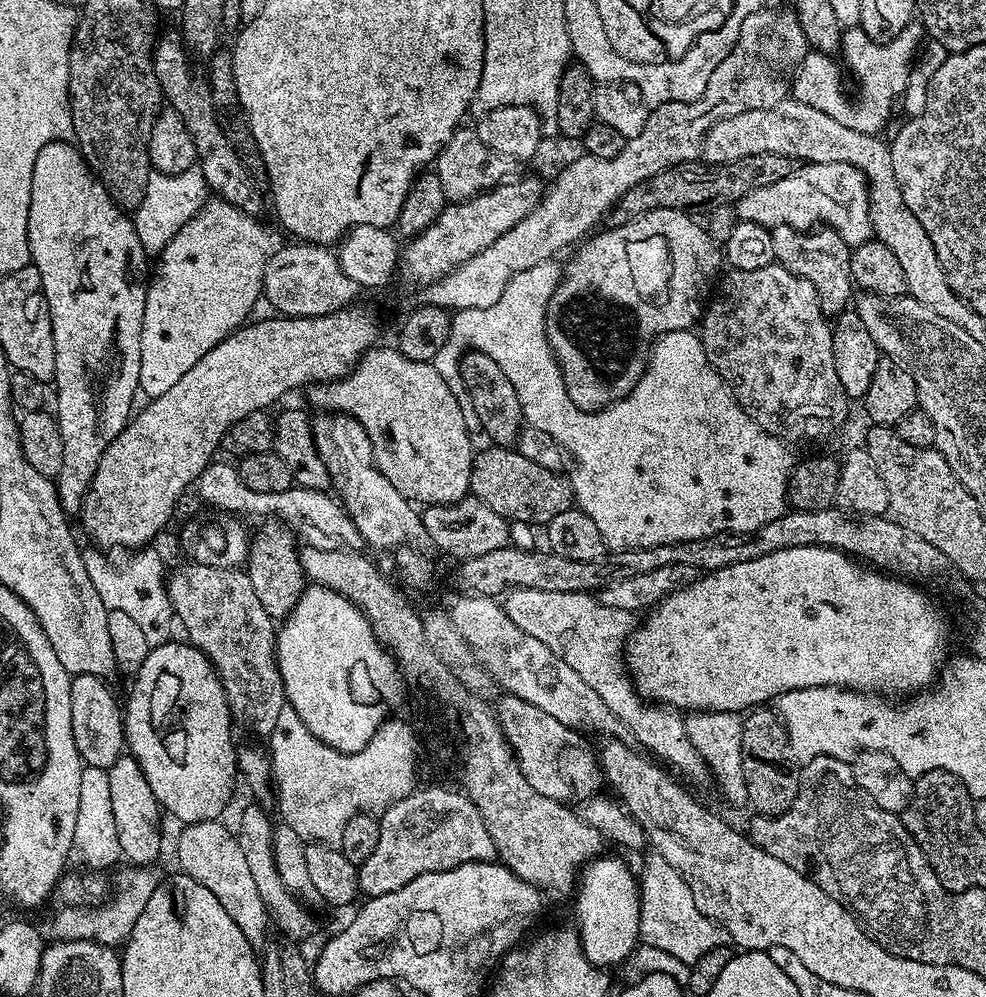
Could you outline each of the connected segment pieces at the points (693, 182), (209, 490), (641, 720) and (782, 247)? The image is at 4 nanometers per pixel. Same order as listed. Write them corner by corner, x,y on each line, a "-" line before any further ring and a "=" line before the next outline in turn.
758,154
735,160
729,164
705,164
703,159
687,160
681,164
670,166
634,186
620,199
619,204
612,209
610,220
613,225
624,224
631,217
645,216
650,210
665,208
688,212
692,208
707,209
717,204
735,205
750,190
758,186
766,186
770,182
778,182
794,167
793,161
786,156
774,154
=
213,462
209,464
208,469
201,474
198,481
200,496
210,507
217,508
220,512
233,512
236,515
233,517
236,518
244,518
240,516
268,516
264,518
271,518
273,521
279,522
283,527
295,533
310,548
343,552
361,547
360,532
354,526
352,519
348,517
348,511
345,510
343,504
340,503
335,495
329,494
327,491
319,492
318,490
310,490
299,486
287,488
278,494
258,494
258,490
250,490
250,486
246,486
246,482
242,482
239,471
233,465
231,468
228,464
220,463
=
513,588
503,597
502,603
504,612
510,618
510,622
518,626
518,630
530,634
530,638
538,638
542,646
546,646
554,656
559,656
562,662
566,662
566,666
570,666
570,670
574,670
574,674
578,674
578,678
582,678
582,682
586,682
586,686
590,686
594,694
598,694
598,698
602,698
602,702
610,706
610,710
621,720
630,736
632,732
637,745
642,744
640,746
649,753
657,752
652,754
659,757
661,761
669,760
670,763
677,764
692,780
709,779
710,773
702,754
694,750
694,742
690,742
686,734
684,716
677,709
649,702
639,696
636,687
632,684
632,677
626,671
624,646
628,643
634,627
633,613
614,610
614,606
606,606
595,595
586,592
551,592
533,588
=
778,226
771,229
774,238
774,254
776,263
786,270
806,278
814,290
818,290
818,302
824,315
835,318
849,307
853,299
854,281
850,274
850,258
852,248
831,228
821,227
819,230
801,230
790,226

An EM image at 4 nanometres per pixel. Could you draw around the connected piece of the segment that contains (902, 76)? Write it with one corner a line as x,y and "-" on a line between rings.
919,22
907,24
892,40
877,42
867,38
856,41
857,33
852,30
843,33
842,55
850,67
856,71
860,79
860,93
851,104
844,88
840,85
840,68
827,52
810,50
804,61
796,69
792,78
791,99
802,102
806,106
814,106
814,110
822,110
822,114
830,114
834,122
842,122
842,126
850,126
850,130
861,132
867,136
883,133
887,120
894,115
895,106
906,90
908,75
918,53
921,51
920,39
925,39
924,25

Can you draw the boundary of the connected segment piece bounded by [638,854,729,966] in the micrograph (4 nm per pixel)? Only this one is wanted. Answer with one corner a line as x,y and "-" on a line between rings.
649,854
644,860
644,869
638,872
640,886
640,940
650,947
681,960
684,966
691,966
695,960
702,958
715,948
723,948
729,943
728,931
715,924
702,910
698,910
694,902
694,894
690,894
690,886
666,862
666,858

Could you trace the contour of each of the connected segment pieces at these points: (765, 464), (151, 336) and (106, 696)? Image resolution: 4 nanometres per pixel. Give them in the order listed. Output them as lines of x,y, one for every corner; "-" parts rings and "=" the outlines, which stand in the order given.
555,259
547,260
538,266
530,266
530,270
522,270
522,274
514,274
514,278
510,278
510,282
506,286
506,290
502,290
502,298
498,298
498,302
494,302
494,306
459,309
451,317
451,335
456,340
458,338
462,343
468,344
464,346
467,346
471,351
481,352
487,356
490,354
490,348
494,348
494,344
496,344
498,352
491,352
491,354
494,354
494,362
498,362
498,366
502,366
502,374
510,374
510,382
515,390
522,390
522,402
532,404
530,406
532,408
532,420
527,427
546,433
554,443
560,445
561,449
571,459
572,456
576,459
576,469
573,470
572,476
570,475
575,507
586,513
594,521
594,526
598,526
598,534
602,534
605,545
612,550
653,548
663,544
686,542
694,538
706,538
710,534
718,534
719,532
758,530
758,526
766,526
766,522
774,522
774,518
778,518
789,507
788,479
792,469
798,463
797,457
792,457
791,450
787,448
789,445
781,437
770,436
766,430
762,430
762,426
758,426
758,422
754,422
754,418
750,418
748,412
743,410
737,411
736,441
732,444
732,428
728,425
730,389
724,383
723,378
710,366
704,348
700,347
700,337
695,331
665,332
664,335
657,336
655,340
651,341
650,351
646,356
647,364
644,373
634,386
634,390
630,390
630,394
621,398
619,404
612,404
609,408
601,408
598,412
584,412
578,406
574,406
574,402
570,402
570,394
564,385
560,367
556,365
556,359
552,353
552,347
548,345
546,330
544,329
546,306
550,302
554,290
559,286
562,275
561,265
559,263
556,265
556,263
=
212,198
160,250
158,264
155,263
147,283
146,308
143,310
139,384
145,397
152,399
166,394
195,362
201,360
202,355
249,319
248,314
263,293
266,266
282,246
282,239
260,222
222,199
=
90,674
72,676
70,686
70,722
74,730
74,746
78,746
81,761
90,768
107,770
125,751
124,718
116,696
103,679

